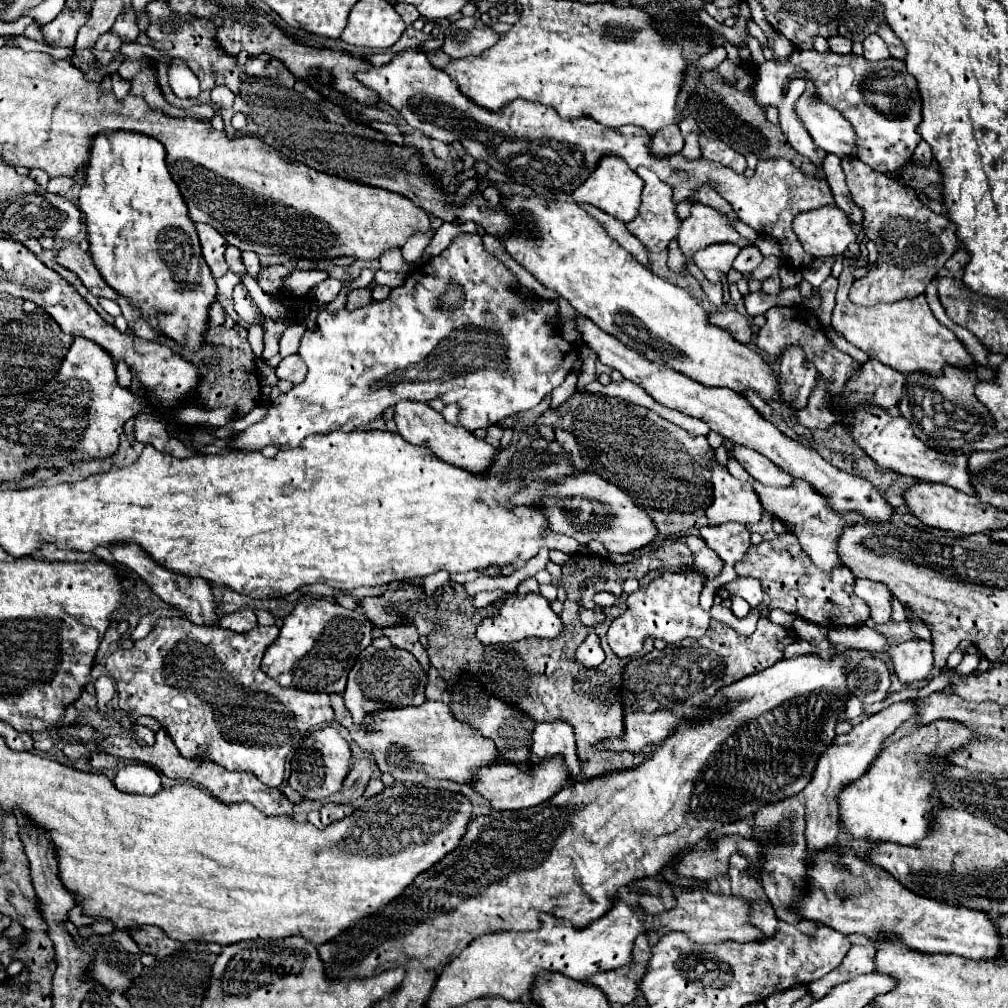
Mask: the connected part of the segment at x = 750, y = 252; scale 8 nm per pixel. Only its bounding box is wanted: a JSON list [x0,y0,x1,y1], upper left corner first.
[734,245,762,273]

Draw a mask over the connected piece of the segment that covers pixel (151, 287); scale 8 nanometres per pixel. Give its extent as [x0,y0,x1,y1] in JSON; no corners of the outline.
[78,133,216,349]

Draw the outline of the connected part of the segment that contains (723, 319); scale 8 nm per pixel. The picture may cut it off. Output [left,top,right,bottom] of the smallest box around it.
[710,309,754,343]

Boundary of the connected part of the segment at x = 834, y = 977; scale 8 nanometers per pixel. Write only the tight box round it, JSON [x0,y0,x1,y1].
[808,943,876,999]

